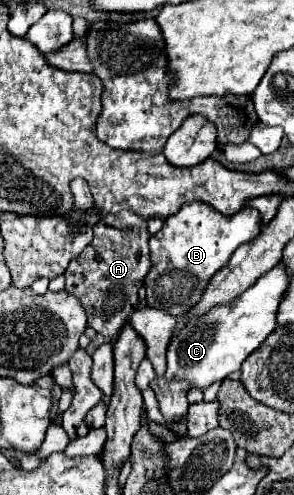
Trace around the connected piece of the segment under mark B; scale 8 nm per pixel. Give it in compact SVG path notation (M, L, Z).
M186 203L176 215L168 217L164 227L150 239L152 269L144 279L148 307L184 317L200 301L212 275L226 267L232 253L246 241L252 241L260 231L262 219L252 207L244 207L236 215L226 217L206 203Z

